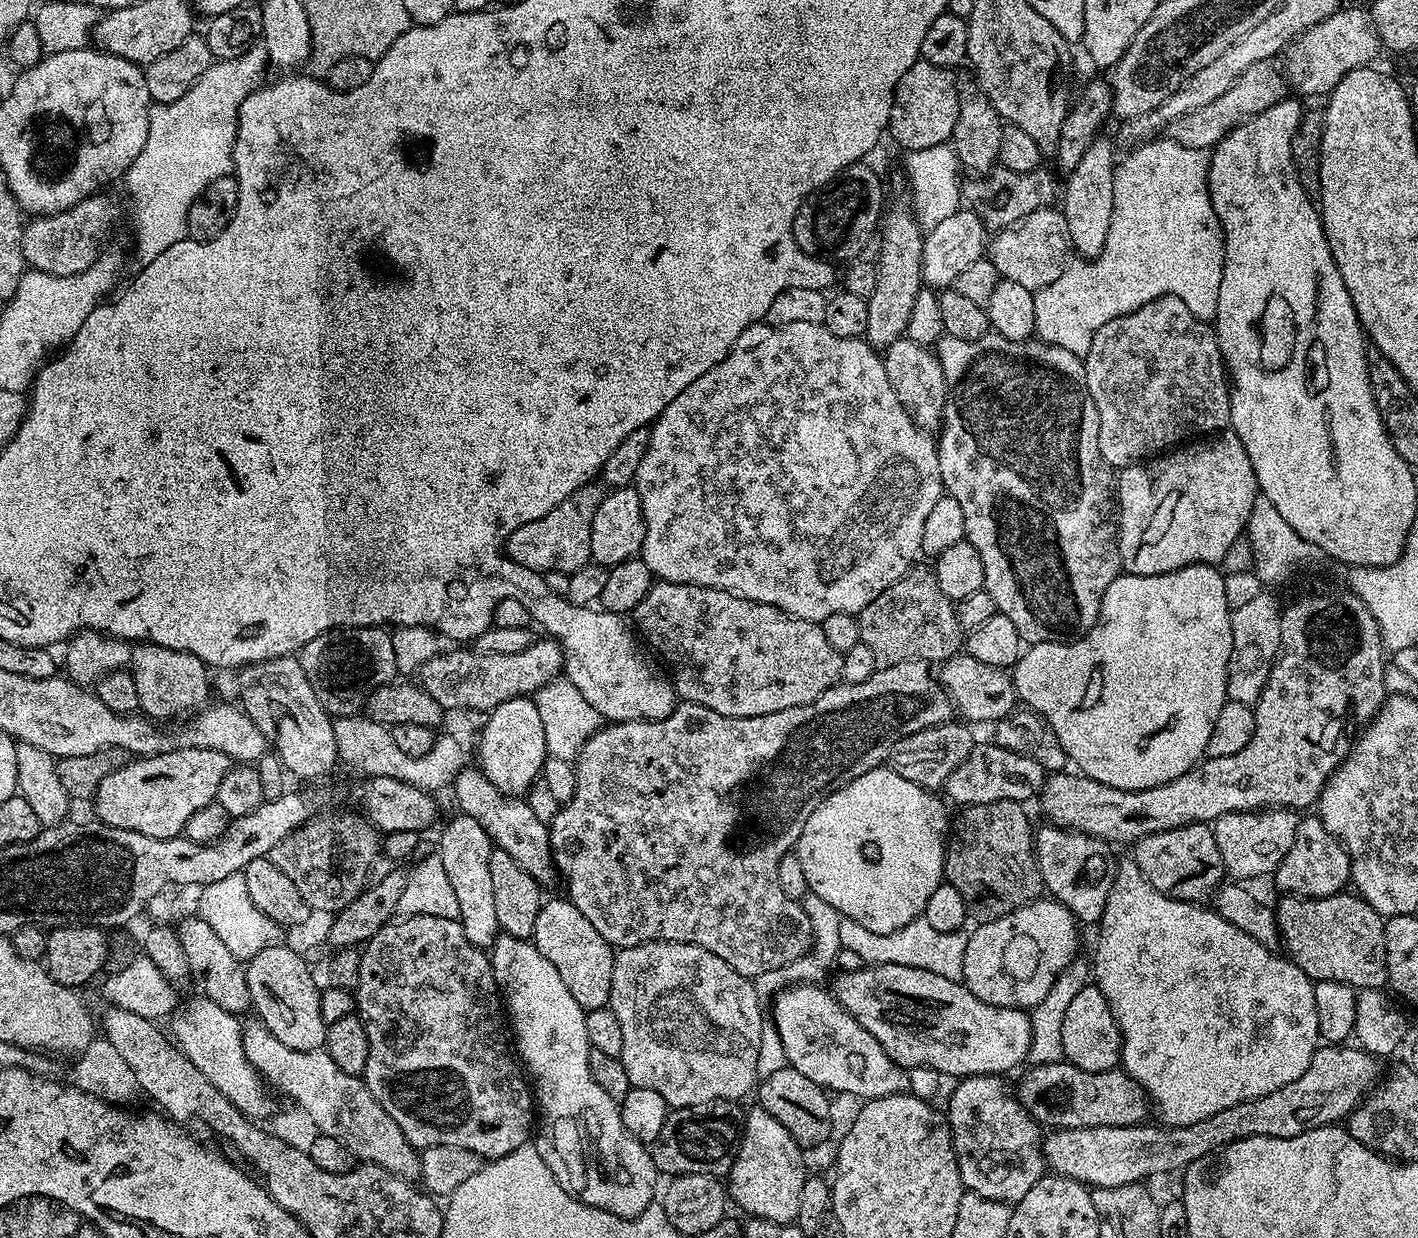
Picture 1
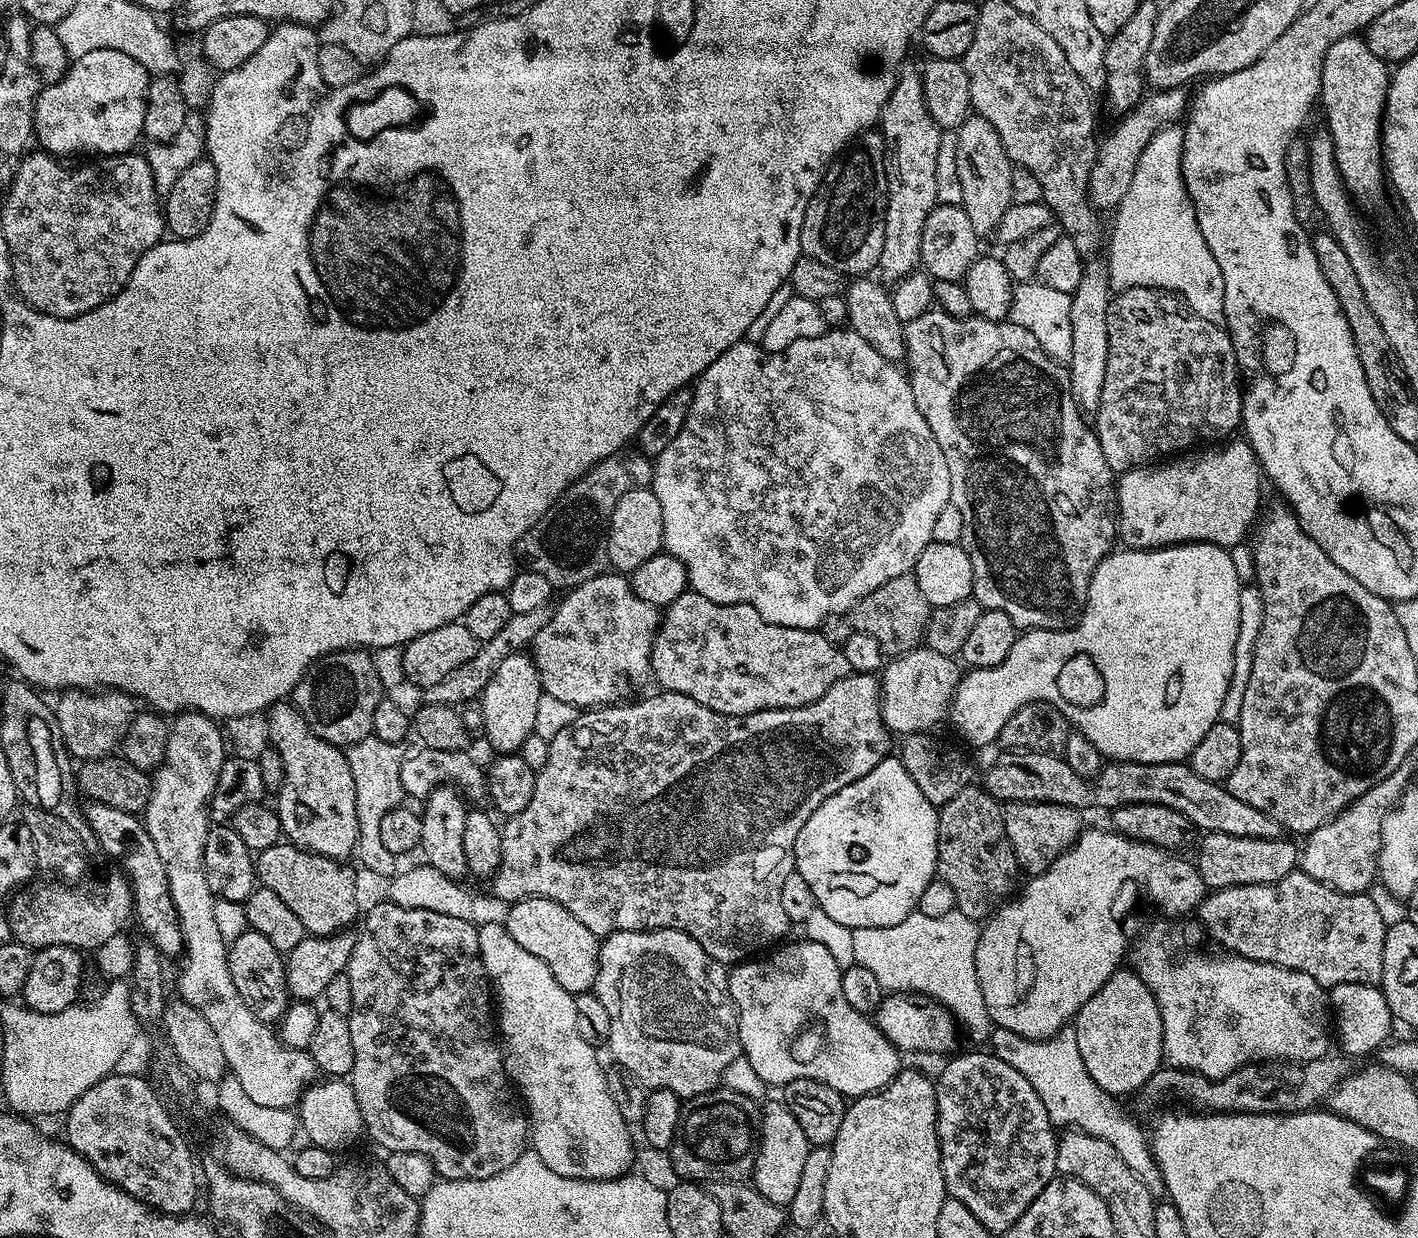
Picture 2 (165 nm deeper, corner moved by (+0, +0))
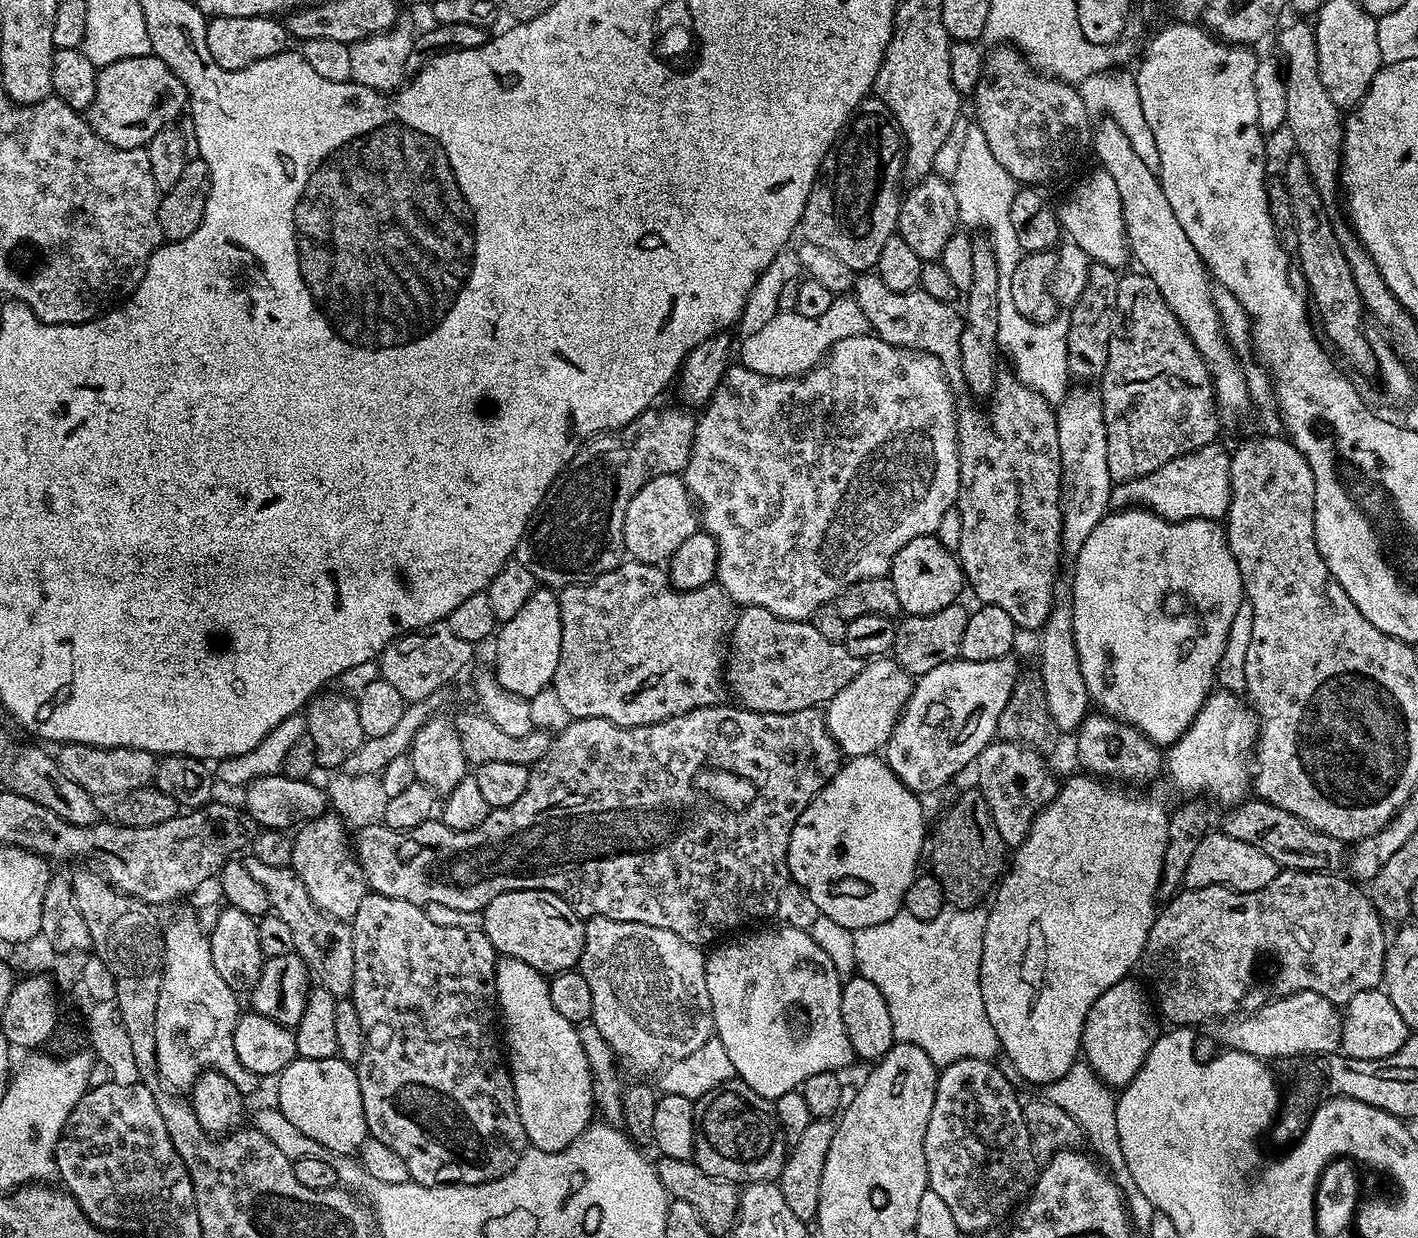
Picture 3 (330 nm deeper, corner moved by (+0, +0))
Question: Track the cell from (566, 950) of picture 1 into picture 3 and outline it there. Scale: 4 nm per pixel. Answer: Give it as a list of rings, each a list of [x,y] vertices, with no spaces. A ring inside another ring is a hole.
[[[514,890],[498,894],[484,907],[482,930],[500,956],[518,958],[545,974],[571,972],[580,963],[584,949],[585,921],[558,894],[546,890]]]

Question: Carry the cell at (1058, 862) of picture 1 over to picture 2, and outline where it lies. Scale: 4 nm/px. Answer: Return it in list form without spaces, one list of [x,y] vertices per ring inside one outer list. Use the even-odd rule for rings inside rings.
[[[1014,800],[1003,805],[1006,838],[1014,850],[1014,858],[1021,869],[1028,871],[1029,877],[1045,872],[1057,856],[1075,844],[1082,831],[1081,813],[1075,808],[1061,804],[1027,804]]]

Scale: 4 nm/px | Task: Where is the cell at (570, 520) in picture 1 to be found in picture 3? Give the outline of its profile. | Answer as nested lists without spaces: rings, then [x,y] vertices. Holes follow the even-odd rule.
[[[653,406],[643,412],[634,422],[603,434],[597,434],[581,443],[574,458],[565,466],[560,477],[546,490],[536,513],[528,520],[526,530],[518,542],[514,558],[541,585],[559,590],[571,584],[585,584],[610,570],[614,570],[625,559],[622,522],[626,522],[626,506],[630,498],[646,486],[648,480],[662,474],[675,476],[683,473],[692,453],[696,433],[697,417],[683,407],[660,408]]]

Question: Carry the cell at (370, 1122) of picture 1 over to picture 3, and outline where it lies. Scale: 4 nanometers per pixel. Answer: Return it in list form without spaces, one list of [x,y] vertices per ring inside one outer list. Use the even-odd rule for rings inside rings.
[[[195,915],[180,916],[172,925],[163,929],[164,934],[164,973],[162,986],[158,990],[158,1014],[154,1014],[154,1042],[156,1043],[156,1070],[161,1081],[172,1090],[188,1090],[196,1081],[202,1070],[212,1069],[221,1072],[238,1090],[251,1094],[258,1084],[242,1062],[238,1062],[238,1054],[234,1054],[234,1026],[236,1017],[240,1015],[241,1005],[236,1005],[237,993],[232,991],[226,982],[214,970],[214,958],[210,954],[208,936],[199,928]]]

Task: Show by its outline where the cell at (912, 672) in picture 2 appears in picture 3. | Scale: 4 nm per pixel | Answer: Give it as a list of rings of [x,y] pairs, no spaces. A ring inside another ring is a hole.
[[[869,659],[858,674],[858,678],[854,678],[854,682],[849,682],[844,689],[838,690],[838,694],[834,694],[834,698],[829,700],[826,705],[824,720],[828,723],[828,732],[834,738],[834,742],[841,753],[848,758],[879,753],[887,745],[898,718],[904,713],[906,702],[912,696],[913,687],[913,676],[896,659]]]

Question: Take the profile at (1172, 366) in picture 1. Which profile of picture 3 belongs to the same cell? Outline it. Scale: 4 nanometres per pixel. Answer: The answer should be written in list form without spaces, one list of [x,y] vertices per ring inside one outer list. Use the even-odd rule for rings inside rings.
[[[1133,270],[1129,276],[1121,275],[1118,282],[1118,326],[1114,330],[1114,338],[1110,338],[1110,358],[1104,367],[1103,376],[1099,377],[1098,391],[1106,422],[1106,466],[1110,466],[1110,478],[1116,484],[1142,478],[1142,474],[1150,474],[1158,470],[1158,466],[1166,466],[1166,462],[1174,458],[1185,456],[1188,452],[1198,450],[1207,444],[1217,443],[1219,436],[1216,435],[1219,434],[1220,428],[1222,429],[1222,421],[1214,399],[1212,375],[1208,373],[1208,363],[1198,354],[1194,342],[1186,334],[1182,322],[1178,322],[1174,310],[1170,310],[1166,298],[1162,296],[1162,290],[1158,290],[1158,286],[1154,286],[1151,278],[1139,270]]]

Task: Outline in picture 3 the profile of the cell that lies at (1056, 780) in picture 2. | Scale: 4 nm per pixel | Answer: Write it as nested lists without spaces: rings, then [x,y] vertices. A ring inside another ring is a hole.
[[[1248,798],[1229,807],[1224,816],[1222,831],[1230,838],[1238,838],[1238,842],[1250,842],[1250,846],[1258,846],[1262,854],[1274,858],[1277,866],[1294,872],[1332,872],[1345,863],[1346,844],[1338,838],[1330,838],[1330,834],[1322,834],[1314,830],[1302,818],[1294,818],[1286,810],[1274,806],[1259,798]]]

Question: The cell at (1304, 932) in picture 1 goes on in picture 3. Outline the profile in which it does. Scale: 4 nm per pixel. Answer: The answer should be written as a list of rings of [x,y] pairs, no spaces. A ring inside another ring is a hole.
[[[1291,870],[1277,871],[1274,882],[1270,882],[1270,886],[1262,886],[1262,890],[1254,890],[1253,892],[1236,892],[1233,888],[1223,888],[1222,886],[1206,886],[1205,888],[1189,888],[1187,890],[1181,890],[1167,901],[1157,911],[1156,921],[1150,926],[1150,934],[1146,938],[1146,946],[1144,952],[1140,955],[1139,967],[1144,968],[1144,976],[1152,983],[1151,991],[1156,991],[1155,999],[1158,1001],[1158,1012],[1161,1017],[1164,1016],[1169,1020],[1169,1025],[1172,1026],[1197,1026],[1196,1024],[1204,1024],[1207,1020],[1212,1020],[1215,1016],[1219,1018],[1228,1018],[1233,1014],[1247,1014],[1249,1012],[1257,1012],[1264,1004],[1269,1004],[1272,1000],[1279,1000],[1282,996],[1289,996],[1295,992],[1313,992],[1314,994],[1322,994],[1322,998],[1330,998],[1330,1002],[1337,1006],[1345,1006],[1353,998],[1354,994],[1359,994],[1363,991],[1370,991],[1372,989],[1379,989],[1384,979],[1384,954],[1388,951],[1389,941],[1384,940],[1384,928],[1386,928],[1385,921],[1381,920],[1376,908],[1372,904],[1372,899],[1367,894],[1367,891],[1359,883],[1353,882],[1347,875],[1336,876],[1340,874],[1333,874],[1332,872],[1294,872]]]

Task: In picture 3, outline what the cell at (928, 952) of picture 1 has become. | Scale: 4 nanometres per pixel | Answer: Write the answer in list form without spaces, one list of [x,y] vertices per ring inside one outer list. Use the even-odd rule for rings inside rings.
[[[945,906],[942,914],[933,920],[919,920],[908,912],[901,910],[897,916],[886,922],[878,922],[878,926],[866,926],[854,931],[854,958],[856,959],[856,972],[866,977],[878,990],[882,990],[882,998],[886,998],[886,1006],[890,1006],[890,1022],[894,1022],[894,1041],[901,1044],[913,1044],[922,1050],[938,1066],[950,1065],[960,1059],[984,1059],[995,1061],[1001,1051],[998,1034],[994,1034],[994,1026],[990,1026],[990,1018],[986,1015],[986,1005],[982,1002],[982,986],[980,985],[980,967],[982,966],[982,938],[986,934],[988,913],[983,907],[954,908]]]

